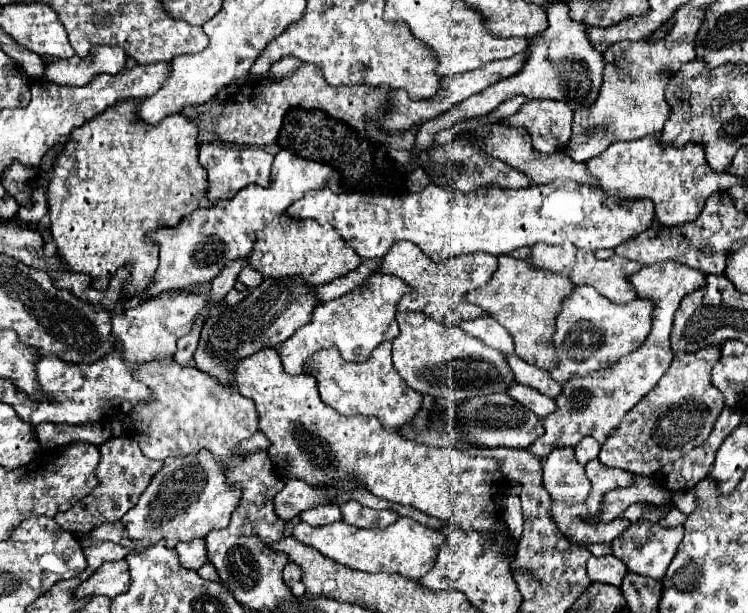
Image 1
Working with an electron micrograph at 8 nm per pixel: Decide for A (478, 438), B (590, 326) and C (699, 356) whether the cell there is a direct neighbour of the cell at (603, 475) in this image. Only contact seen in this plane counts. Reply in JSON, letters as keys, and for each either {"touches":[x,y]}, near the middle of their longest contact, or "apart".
{"A":"apart","B":"apart","C":{"touches":[616,467]}}

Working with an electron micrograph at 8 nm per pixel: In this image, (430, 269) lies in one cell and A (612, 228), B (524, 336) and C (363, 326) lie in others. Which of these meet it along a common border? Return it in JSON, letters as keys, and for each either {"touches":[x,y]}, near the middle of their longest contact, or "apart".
{"A":{"touches":[430,257]},"B":{"touches":[496,267]},"C":{"touches":[403,281]}}

